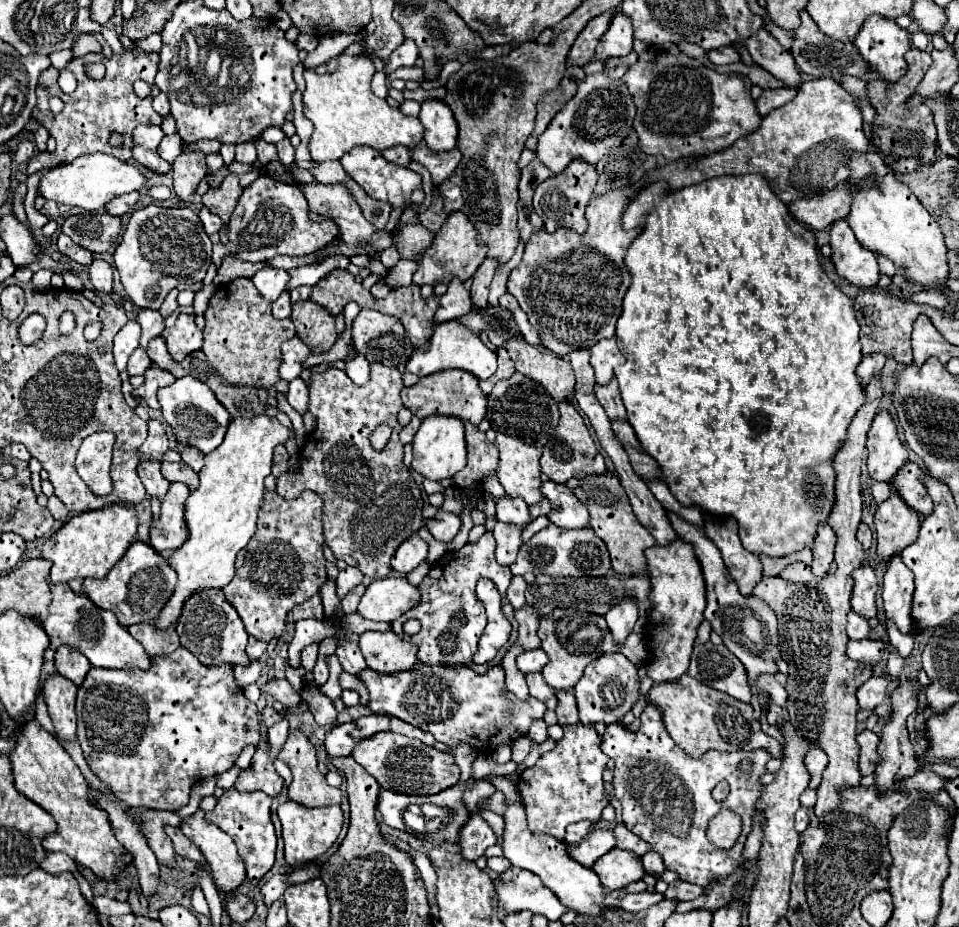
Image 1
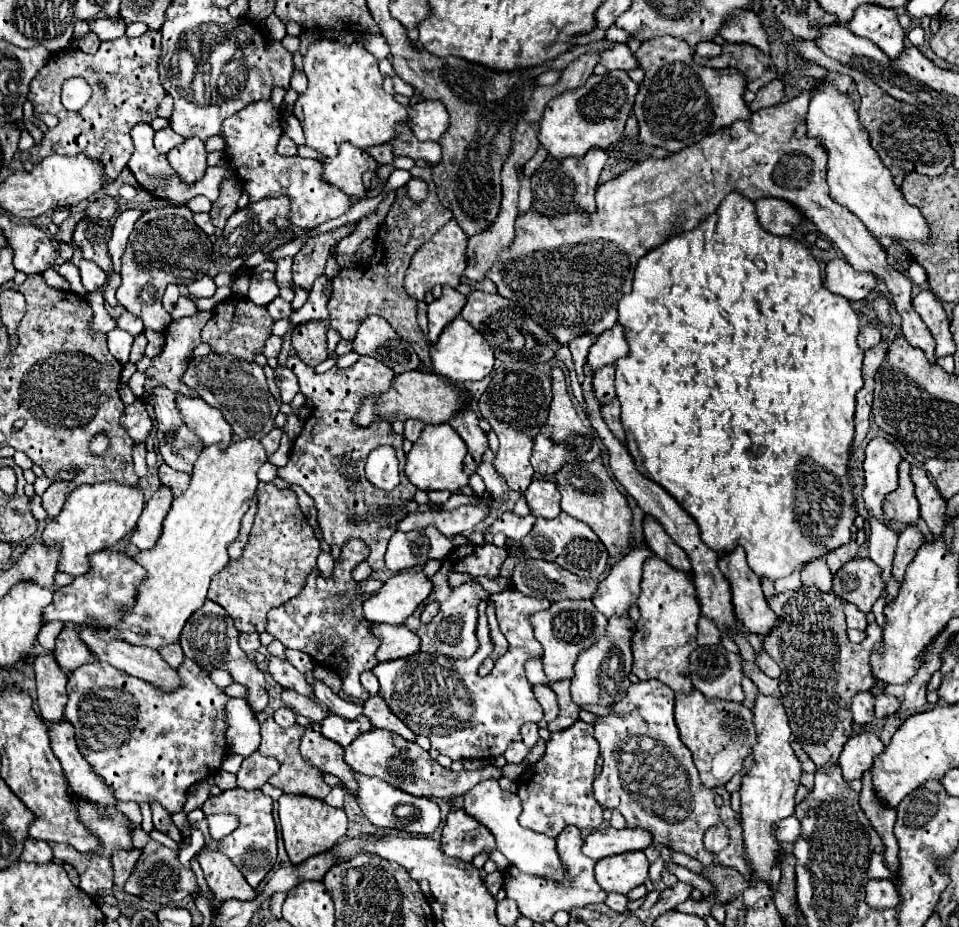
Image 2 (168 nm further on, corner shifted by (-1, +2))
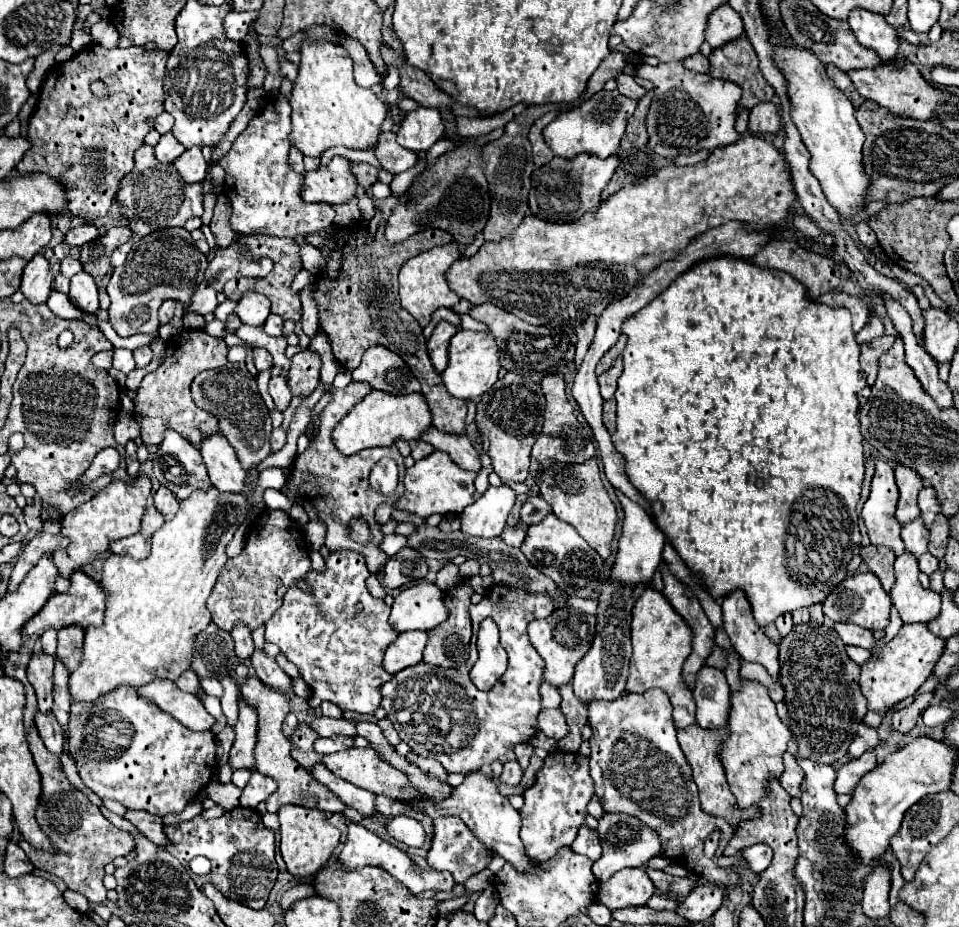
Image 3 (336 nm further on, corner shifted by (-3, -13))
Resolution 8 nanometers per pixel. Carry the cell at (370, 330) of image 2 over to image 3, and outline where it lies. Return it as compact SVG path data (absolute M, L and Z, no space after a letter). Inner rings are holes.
M369 347L363 353L359 367L353 371L353 381L367 383L373 389L391 395L421 393L421 385L405 361L385 347Z

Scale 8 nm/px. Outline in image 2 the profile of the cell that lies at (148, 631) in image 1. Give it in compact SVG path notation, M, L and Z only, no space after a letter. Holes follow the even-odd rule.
M173 642L173 644L167 644L159 650L161 658L171 666L171 668L177 668L181 662L183 662L183 650L179 646L179 642Z

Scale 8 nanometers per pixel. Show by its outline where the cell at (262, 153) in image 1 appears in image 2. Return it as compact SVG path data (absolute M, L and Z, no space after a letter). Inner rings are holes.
M255 102L245 106L243 110L235 112L223 122L223 138L225 138L225 156L235 166L237 176L245 182L251 202L287 194L291 198L291 224L303 230L315 228L327 220L339 218L341 214L349 212L351 200L345 192L337 186L323 180L323 164L317 160L293 156L285 158L277 154L277 142L281 138L281 122L279 112L273 110L271 102Z

